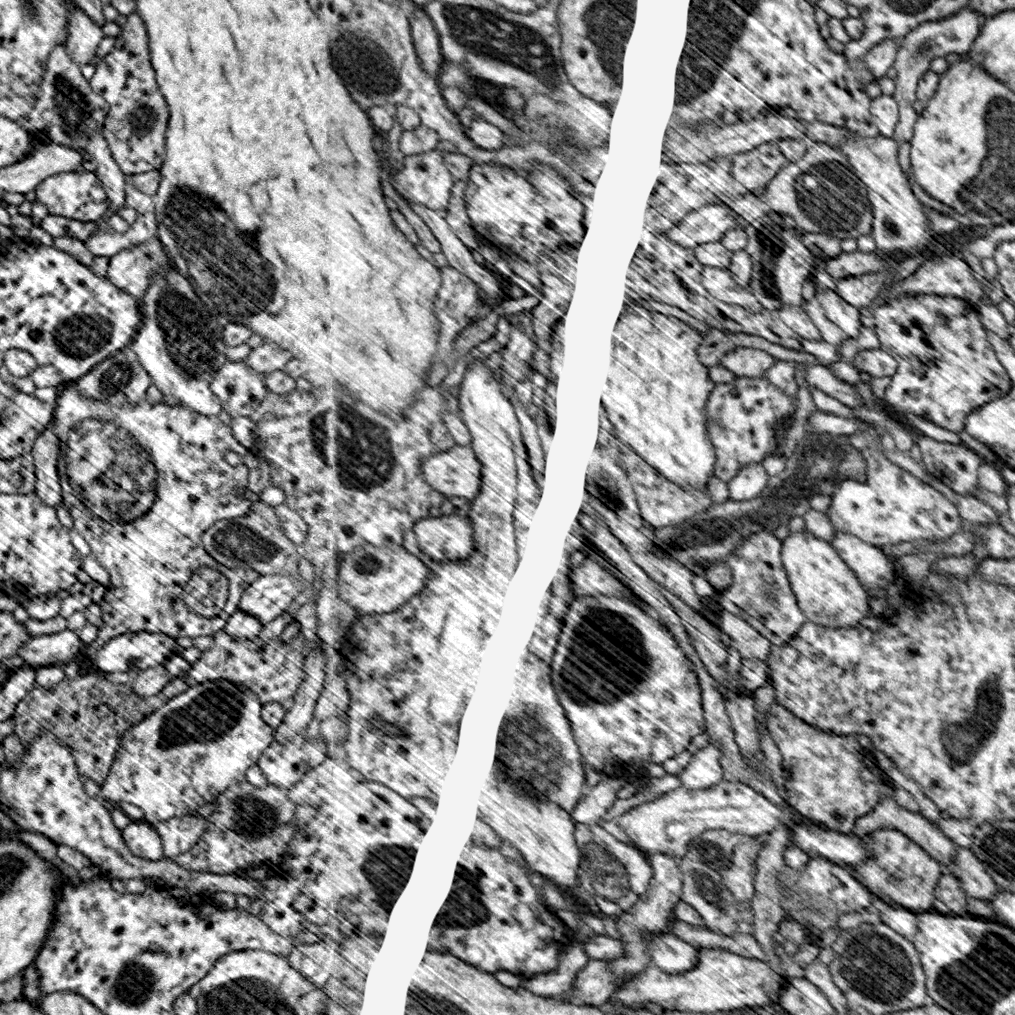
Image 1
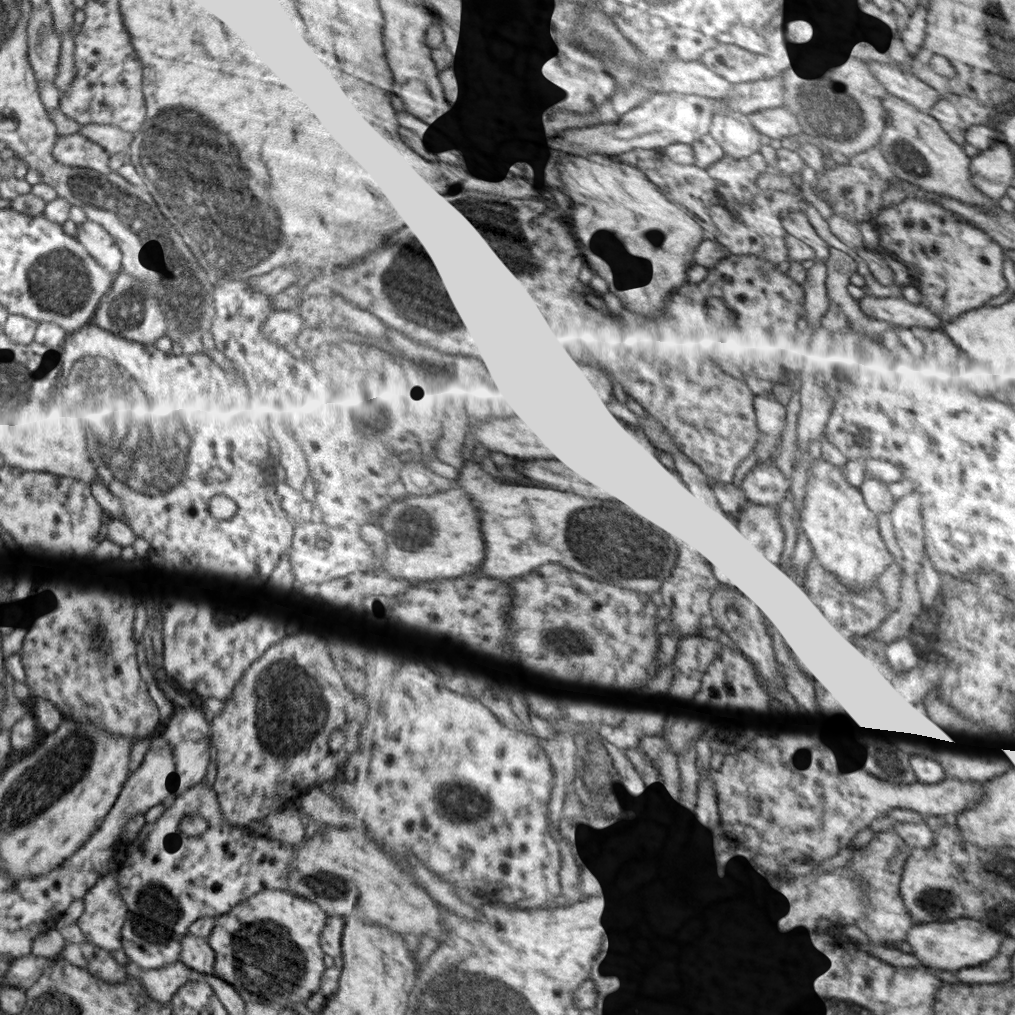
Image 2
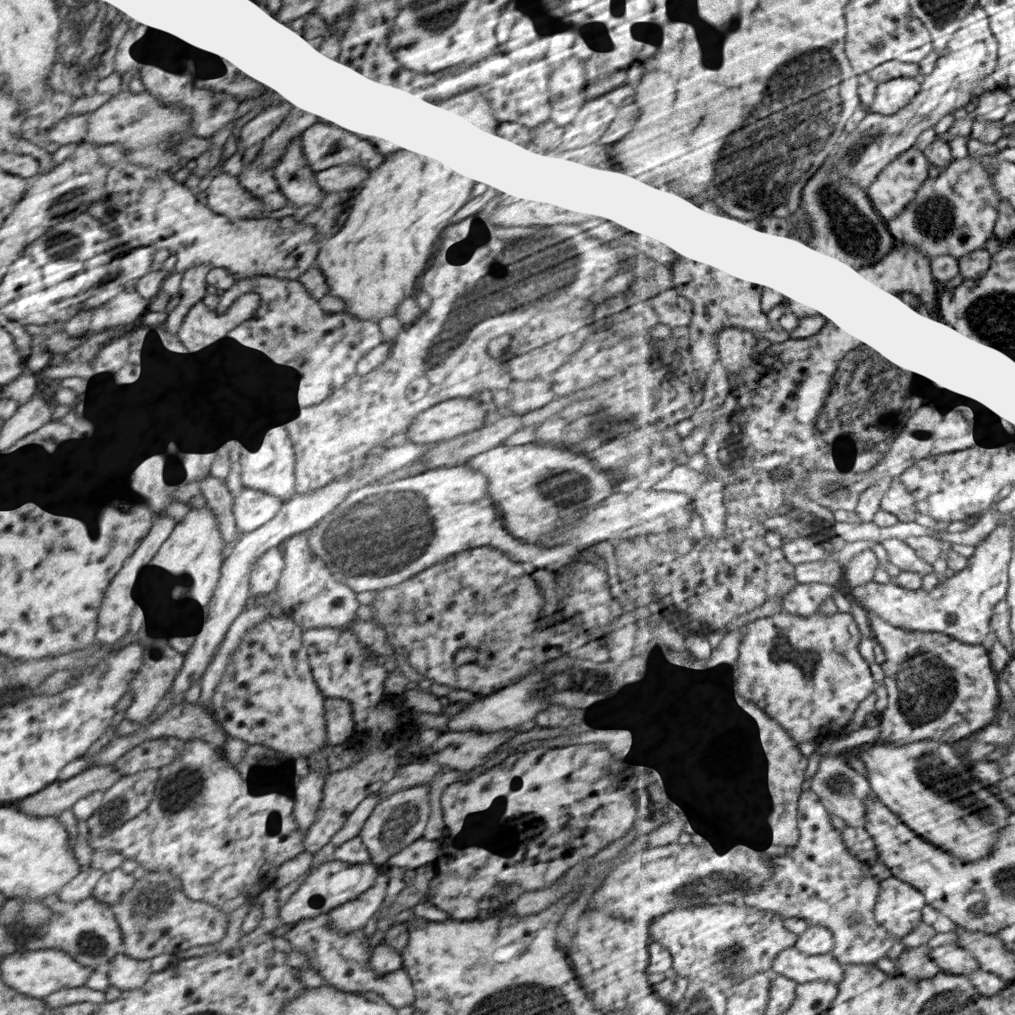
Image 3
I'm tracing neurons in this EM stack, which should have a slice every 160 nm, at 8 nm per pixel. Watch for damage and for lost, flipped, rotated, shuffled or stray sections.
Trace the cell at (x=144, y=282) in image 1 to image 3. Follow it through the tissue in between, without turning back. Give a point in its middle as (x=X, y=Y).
(x=897, y=185)

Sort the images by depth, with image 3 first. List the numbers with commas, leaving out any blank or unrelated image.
3, 2, 1

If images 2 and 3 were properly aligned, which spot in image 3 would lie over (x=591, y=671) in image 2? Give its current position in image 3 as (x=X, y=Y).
(x=414, y=654)

